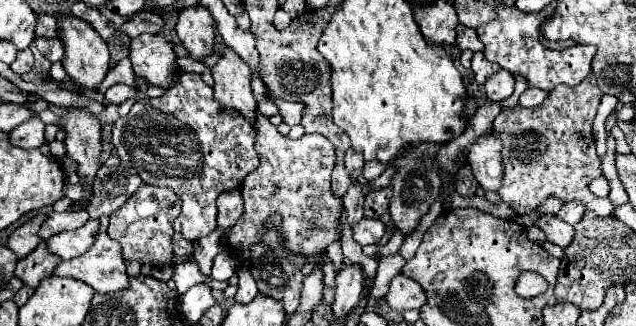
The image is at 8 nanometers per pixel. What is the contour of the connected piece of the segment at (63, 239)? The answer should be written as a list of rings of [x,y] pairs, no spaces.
[[[89,219],[83,227],[79,227],[75,231],[61,231],[61,233],[53,235],[51,239],[47,239],[47,249],[53,255],[61,257],[63,261],[67,261],[71,257],[79,257],[95,241],[97,229],[99,229],[99,221]]]

